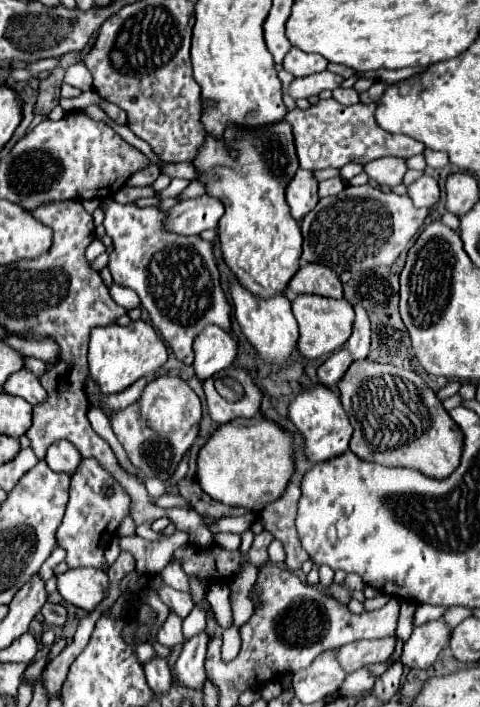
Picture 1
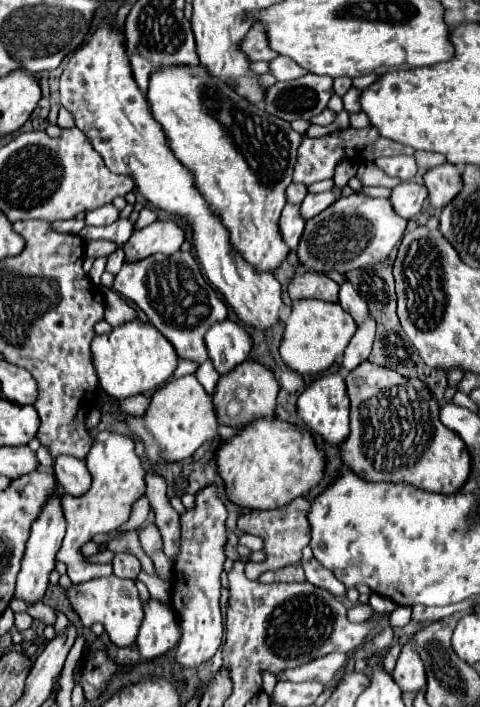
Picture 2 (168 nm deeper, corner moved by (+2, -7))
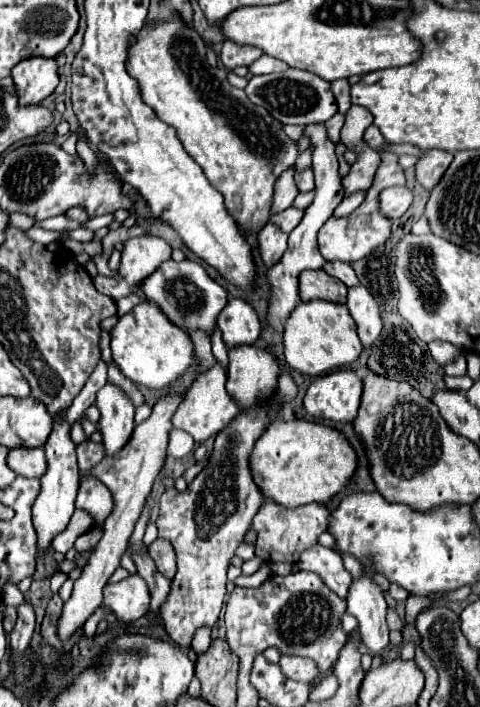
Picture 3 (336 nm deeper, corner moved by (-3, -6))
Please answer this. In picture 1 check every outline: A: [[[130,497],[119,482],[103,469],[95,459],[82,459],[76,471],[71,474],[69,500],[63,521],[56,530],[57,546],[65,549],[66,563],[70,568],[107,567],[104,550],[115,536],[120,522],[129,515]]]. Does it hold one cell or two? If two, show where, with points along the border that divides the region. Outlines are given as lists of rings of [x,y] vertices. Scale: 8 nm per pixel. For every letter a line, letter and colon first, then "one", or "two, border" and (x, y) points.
A: one

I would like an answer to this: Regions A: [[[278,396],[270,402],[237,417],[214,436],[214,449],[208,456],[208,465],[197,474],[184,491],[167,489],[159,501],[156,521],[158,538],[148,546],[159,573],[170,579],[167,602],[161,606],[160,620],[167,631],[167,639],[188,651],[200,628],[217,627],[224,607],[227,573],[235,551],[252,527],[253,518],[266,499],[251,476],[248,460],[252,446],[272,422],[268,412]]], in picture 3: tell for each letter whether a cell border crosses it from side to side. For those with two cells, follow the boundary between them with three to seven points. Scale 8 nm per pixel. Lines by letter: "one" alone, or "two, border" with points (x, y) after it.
A: two, border (158, 538), (165, 538), (173, 547), (176, 570), (172, 580)

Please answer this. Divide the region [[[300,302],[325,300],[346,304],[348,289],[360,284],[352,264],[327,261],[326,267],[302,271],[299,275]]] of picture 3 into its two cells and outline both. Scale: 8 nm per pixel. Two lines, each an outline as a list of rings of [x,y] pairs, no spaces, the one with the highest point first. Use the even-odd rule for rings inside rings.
[[[327,261],[326,267],[323,267],[322,270],[328,273],[328,275],[339,279],[348,289],[352,289],[352,287],[356,287],[356,285],[360,284],[354,269],[352,269],[352,264],[339,261]]]
[[[321,269],[302,271],[298,280],[300,302],[314,299],[340,304],[347,302],[348,287]]]

